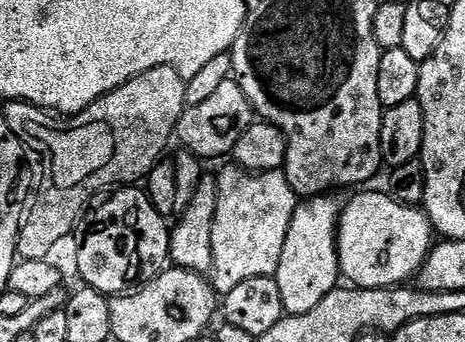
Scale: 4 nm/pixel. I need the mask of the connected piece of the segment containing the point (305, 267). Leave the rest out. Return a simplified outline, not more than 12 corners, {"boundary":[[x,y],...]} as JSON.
{"boundary":[[333,195],[302,200],[277,282],[290,317],[338,288]]}

